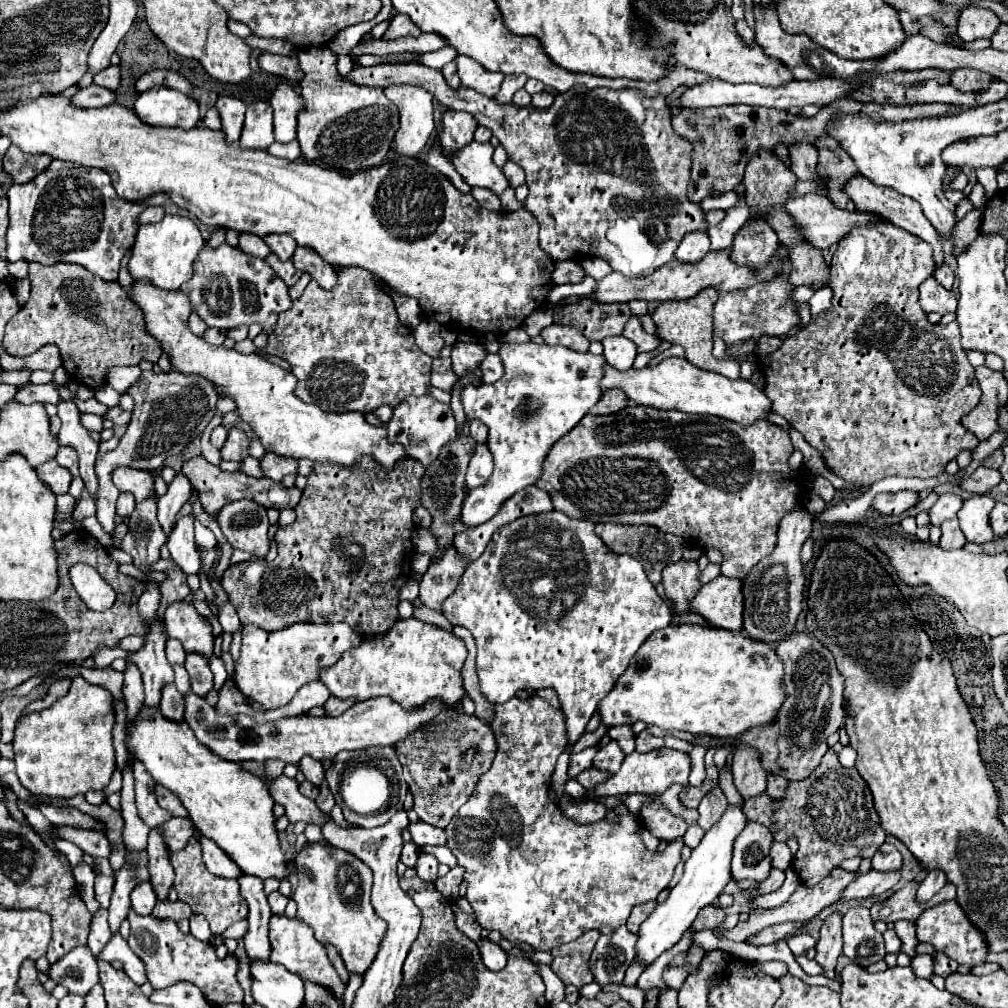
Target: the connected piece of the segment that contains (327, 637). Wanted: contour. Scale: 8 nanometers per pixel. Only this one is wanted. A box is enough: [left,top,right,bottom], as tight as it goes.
[235,622,361,710]

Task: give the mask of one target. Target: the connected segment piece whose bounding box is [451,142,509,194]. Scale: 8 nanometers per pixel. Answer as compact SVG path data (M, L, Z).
M471 142L463 150L459 150L451 162L469 186L481 186L489 188L495 194L503 194L509 188L509 182L505 182L503 170L493 164L491 156L491 144Z

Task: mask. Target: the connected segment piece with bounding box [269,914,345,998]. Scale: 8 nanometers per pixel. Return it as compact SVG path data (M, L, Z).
M273 914L273 918L269 920L269 942L271 942L271 956L269 956L271 962L283 964L287 970L301 976L303 980L311 980L311 982L331 988L337 998L343 996L345 984L339 980L335 968L331 966L325 954L325 948L315 940L313 930L309 930L309 926L305 926L299 918L287 918L285 914Z

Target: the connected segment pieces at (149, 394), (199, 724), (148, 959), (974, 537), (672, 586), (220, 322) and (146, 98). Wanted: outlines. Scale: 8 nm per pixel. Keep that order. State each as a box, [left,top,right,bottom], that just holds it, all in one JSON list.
[[95,370,217,548],[185,692,463,764],[127,910,243,1006],[957,494,995,544],[663,560,701,614],[181,242,293,336],[133,86,201,128]]

